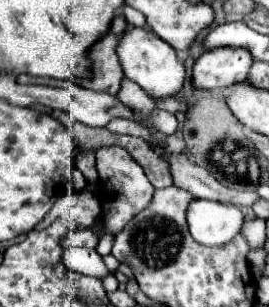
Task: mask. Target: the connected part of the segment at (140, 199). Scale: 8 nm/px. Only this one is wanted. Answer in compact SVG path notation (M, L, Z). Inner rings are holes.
M117 145L97 149L97 171L99 171L97 197L99 197L99 203L101 203L101 215L97 217L95 225L101 227L103 233L115 235L139 211L143 211L149 205L149 201L153 197L153 185L147 181L139 163L123 147L117 147Z

